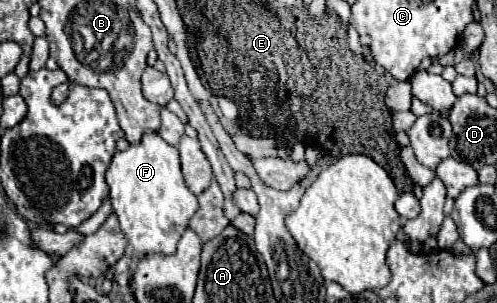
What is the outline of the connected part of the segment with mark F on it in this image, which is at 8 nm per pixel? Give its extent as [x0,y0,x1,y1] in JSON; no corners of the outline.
[106,133,198,259]

